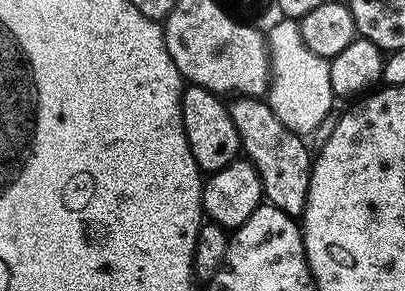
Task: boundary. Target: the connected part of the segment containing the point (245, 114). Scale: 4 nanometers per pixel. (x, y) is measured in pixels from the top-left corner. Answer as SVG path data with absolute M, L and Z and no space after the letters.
M234 96L231 101L228 107L232 126L236 126L236 134L242 143L241 151L245 159L250 161L260 178L265 203L284 210L284 214L289 216L301 217L302 211L306 209L312 163L312 152L306 149L306 144L302 141L305 139L299 133L288 130L288 126L284 126L284 122L276 118L265 99L256 96Z

